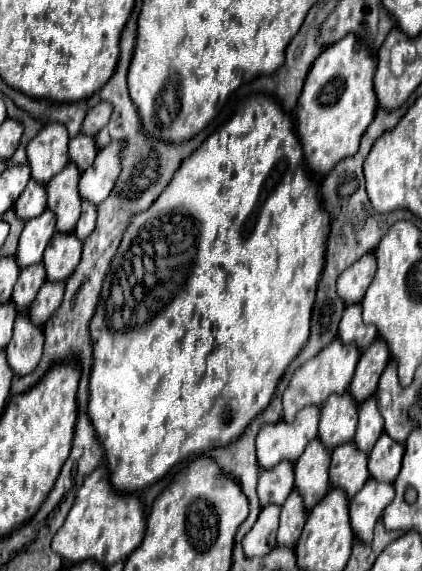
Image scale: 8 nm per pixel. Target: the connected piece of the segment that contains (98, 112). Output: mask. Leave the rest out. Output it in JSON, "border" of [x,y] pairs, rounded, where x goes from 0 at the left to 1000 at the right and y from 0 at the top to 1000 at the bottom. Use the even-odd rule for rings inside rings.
{"border":[[[235,179],[230,186],[220,186],[220,189],[206,196],[206,203],[201,203],[201,210],[197,210],[192,231],[197,231],[197,235],[211,235],[211,238],[230,238],[235,228],[258,214],[263,200],[268,200],[268,186],[263,186],[258,179]]]}

